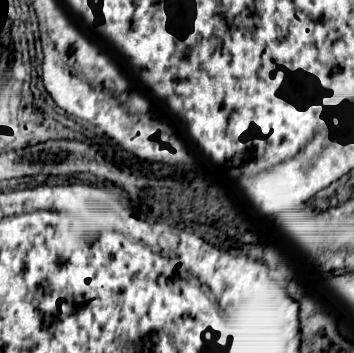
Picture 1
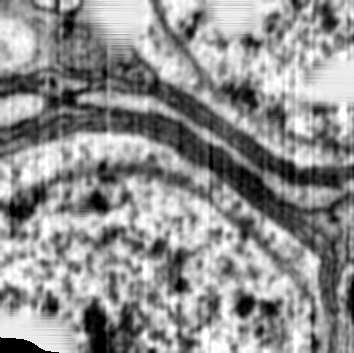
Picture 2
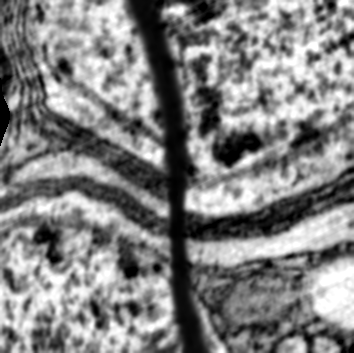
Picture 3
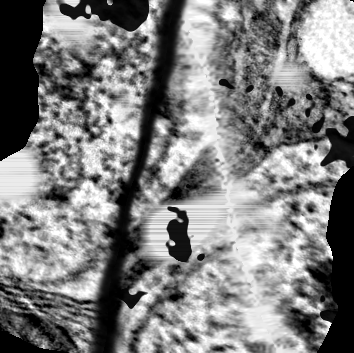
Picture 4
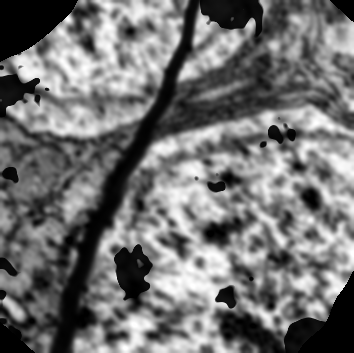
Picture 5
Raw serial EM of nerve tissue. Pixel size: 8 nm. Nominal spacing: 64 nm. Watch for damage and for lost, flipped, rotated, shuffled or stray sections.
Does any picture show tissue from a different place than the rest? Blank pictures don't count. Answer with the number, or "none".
none

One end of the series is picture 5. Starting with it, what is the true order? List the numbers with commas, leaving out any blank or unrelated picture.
5, 2, 3, 4, 1

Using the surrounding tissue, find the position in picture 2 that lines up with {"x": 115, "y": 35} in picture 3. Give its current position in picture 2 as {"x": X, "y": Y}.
{"x": 252, "y": 319}

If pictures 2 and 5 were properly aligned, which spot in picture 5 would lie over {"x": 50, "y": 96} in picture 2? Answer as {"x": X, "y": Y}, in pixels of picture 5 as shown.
{"x": 50, "y": 235}

